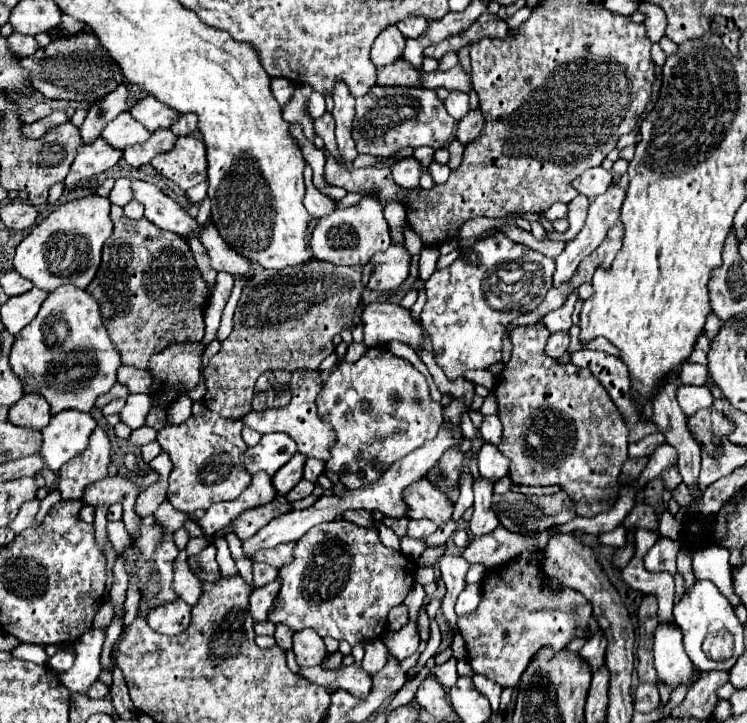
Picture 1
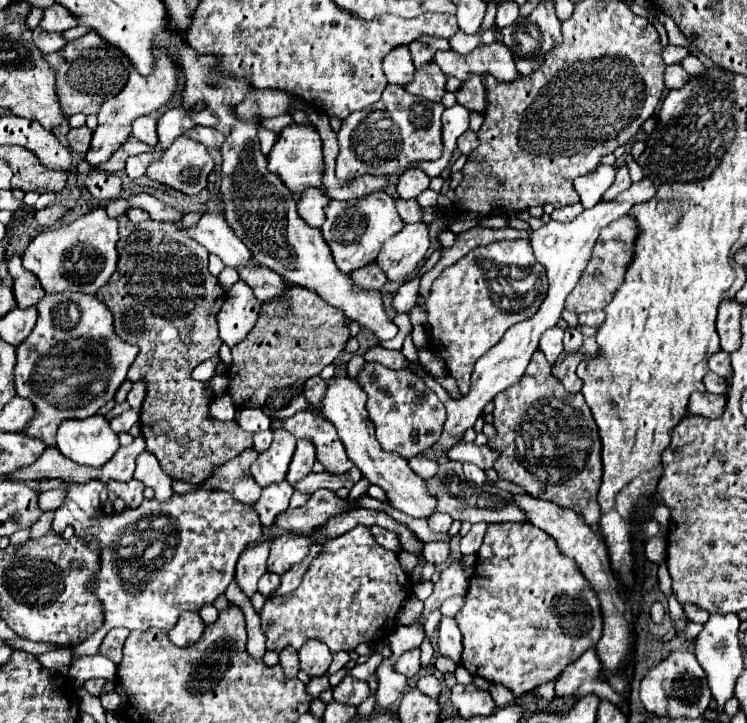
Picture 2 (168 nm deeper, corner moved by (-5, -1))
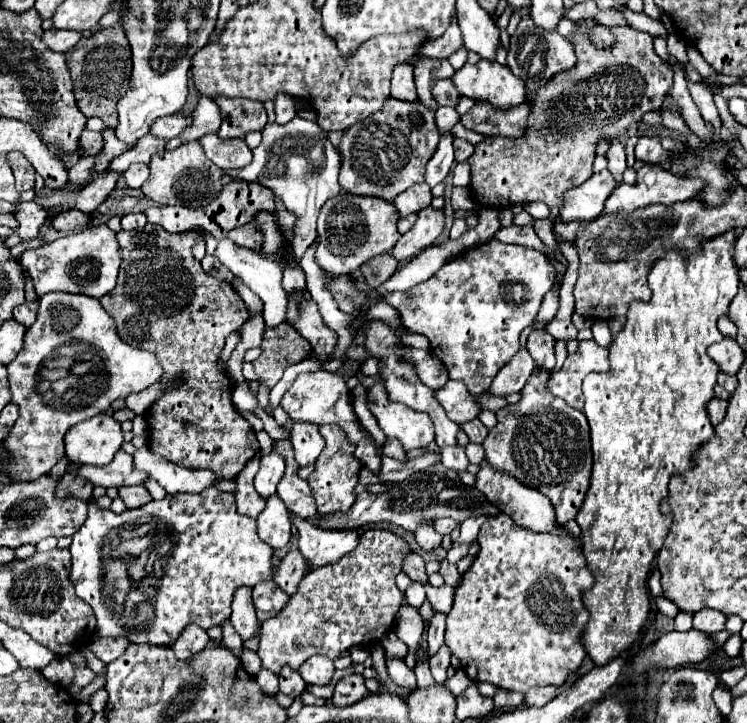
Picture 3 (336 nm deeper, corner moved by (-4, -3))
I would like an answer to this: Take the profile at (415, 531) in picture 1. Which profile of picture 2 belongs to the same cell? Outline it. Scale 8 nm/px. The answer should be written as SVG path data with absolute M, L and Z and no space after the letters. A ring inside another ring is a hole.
M432 514L428 518L428 524L434 532L448 532L450 528L450 516L448 514Z

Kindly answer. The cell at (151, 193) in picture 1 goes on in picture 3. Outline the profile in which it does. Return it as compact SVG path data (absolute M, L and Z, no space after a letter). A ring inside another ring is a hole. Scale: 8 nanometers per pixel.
M223 238L219 240L217 248L215 248L215 258L221 260L223 266L227 266L235 278L239 278L245 286L249 286L261 300L263 300L263 318L265 318L265 324L267 326L275 326L275 324L281 324L285 322L285 312L287 312L287 294L281 286L281 278L283 278L283 272L279 268L279 264L275 264L273 260L253 252L251 248L245 248L245 246L239 246L235 244L231 238Z

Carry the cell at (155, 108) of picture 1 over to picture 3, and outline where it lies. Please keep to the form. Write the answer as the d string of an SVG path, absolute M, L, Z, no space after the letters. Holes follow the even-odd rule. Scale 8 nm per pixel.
M201 98L197 108L193 110L191 118L193 118L191 124L183 130L183 138L177 136L177 138L169 140L165 150L175 150L179 144L185 144L185 142L191 142L191 140L199 140L199 136L219 130L221 114L219 114L219 106L215 104L215 100L203 100Z

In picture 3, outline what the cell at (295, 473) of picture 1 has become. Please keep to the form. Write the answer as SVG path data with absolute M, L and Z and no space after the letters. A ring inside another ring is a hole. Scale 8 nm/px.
M293 424L291 428L291 444L295 448L295 460L299 468L315 464L317 456L323 450L325 440L319 434L319 426L315 424Z

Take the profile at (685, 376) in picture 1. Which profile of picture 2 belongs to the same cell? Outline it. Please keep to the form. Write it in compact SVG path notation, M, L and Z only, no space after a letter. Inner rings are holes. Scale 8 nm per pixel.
M708 372L708 374L704 376L704 386L706 386L706 390L708 390L710 394L726 394L726 388L728 388L726 380L720 378L720 376L714 374L714 372Z

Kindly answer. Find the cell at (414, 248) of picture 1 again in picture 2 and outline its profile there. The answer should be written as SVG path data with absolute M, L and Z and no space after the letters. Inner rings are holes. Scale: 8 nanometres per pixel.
M382 192L368 194L368 196L356 198L356 200L346 200L346 202L330 200L324 206L324 212L326 212L326 222L322 226L324 240L332 250L336 266L346 274L352 270L358 270L366 264L372 264L376 260L376 254L380 252L382 244L404 228L404 222L400 218L398 210L394 208L394 200Z

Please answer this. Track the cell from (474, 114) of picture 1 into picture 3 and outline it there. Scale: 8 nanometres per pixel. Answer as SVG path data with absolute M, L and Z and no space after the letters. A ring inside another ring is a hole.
M455 138L455 160L457 162L465 162L471 154L473 154L473 144L469 144L467 140L461 140L461 138Z

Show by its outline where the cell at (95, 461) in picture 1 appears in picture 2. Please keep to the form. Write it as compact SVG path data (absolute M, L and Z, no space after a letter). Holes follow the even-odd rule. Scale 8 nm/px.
M43 480L39 491L56 486L66 486L68 496L64 506L54 514L51 529L62 534L65 527L72 526L76 538L82 536L84 542L96 540L100 546L100 570L94 574L90 590L104 606L104 622L92 638L86 638L74 648L80 656L98 654L104 636L112 628L160 628L168 632L182 612L198 612L202 606L214 604L232 582L240 554L248 544L262 538L258 512L252 506L236 502L232 494L214 490L198 490L190 494L174 492L166 502L152 498L144 500L140 508L126 508L108 516L104 510L100 512L98 494L102 484L98 480L86 484Z

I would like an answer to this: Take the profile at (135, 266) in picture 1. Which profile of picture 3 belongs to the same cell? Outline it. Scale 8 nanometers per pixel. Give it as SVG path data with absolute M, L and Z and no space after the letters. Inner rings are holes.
M145 224L137 230L119 230L117 242L121 254L121 270L117 286L101 298L101 304L107 314L113 316L121 340L157 356L165 380L183 378L189 382L189 388L165 388L161 398L157 398L145 412L149 426L149 448L183 468L207 468L215 474L217 480L233 480L243 470L243 466L255 454L259 454L259 442L255 438L255 430L247 424L245 418L239 416L239 412L235 412L231 402L231 394L235 390L233 382L227 374L223 374L221 368L217 368L217 360L225 346L225 338L249 318L249 312L241 296L233 292L231 284L203 272L201 262L191 254L197 238L201 238L199 232L167 232L163 226L155 224Z

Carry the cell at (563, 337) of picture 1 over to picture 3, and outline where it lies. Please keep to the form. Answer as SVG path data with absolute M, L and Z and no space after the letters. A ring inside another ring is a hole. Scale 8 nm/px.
M533 330L527 338L527 350L533 356L535 364L541 368L553 370L555 368L555 338L547 330Z

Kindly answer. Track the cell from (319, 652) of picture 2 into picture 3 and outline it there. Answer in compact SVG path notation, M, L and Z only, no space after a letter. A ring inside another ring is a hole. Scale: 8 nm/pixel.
M311 656L311 660L305 660L303 666L299 668L299 674L303 676L303 680L311 686L329 684L333 678L333 672L335 672L333 660L329 660L327 656Z

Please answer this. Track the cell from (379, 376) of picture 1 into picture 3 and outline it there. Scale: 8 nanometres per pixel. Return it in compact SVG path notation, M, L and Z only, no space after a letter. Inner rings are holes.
M377 378L377 382L367 390L367 408L377 418L383 434L399 440L405 452L427 448L431 442L435 442L435 426L429 414L389 400L381 378Z

